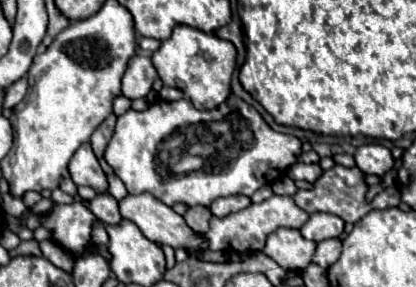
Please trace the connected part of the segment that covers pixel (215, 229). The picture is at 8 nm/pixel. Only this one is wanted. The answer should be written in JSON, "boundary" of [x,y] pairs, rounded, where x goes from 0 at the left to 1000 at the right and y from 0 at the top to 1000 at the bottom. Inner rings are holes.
{"boundary":[[[654,679],[649,693],[630,707],[606,707],[601,721],[543,749],[543,756],[510,756],[505,763],[505,798],[490,812],[500,840],[505,875],[538,875],[538,882],[615,882],[635,868],[639,826],[663,805],[668,791],[702,791],[721,798],[740,770],[740,742],[726,735],[702,686],[688,679]]]}

